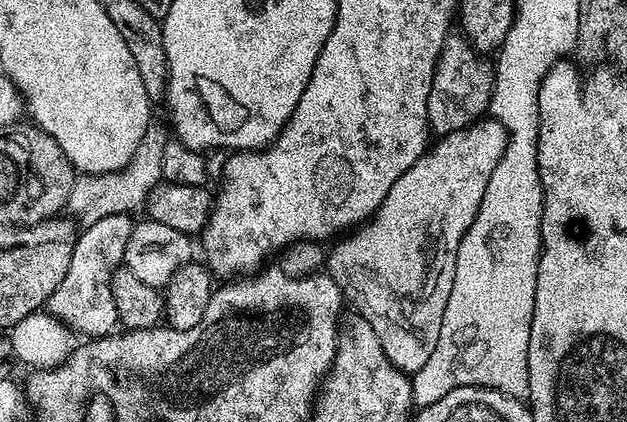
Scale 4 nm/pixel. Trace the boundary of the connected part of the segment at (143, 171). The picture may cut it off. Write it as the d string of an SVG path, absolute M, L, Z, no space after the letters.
M157 127L150 128L145 133L143 140L139 143L136 153L124 170L118 170L115 173L96 173L81 175L76 178L69 192L68 212L71 214L72 220L78 226L89 228L100 219L105 219L107 215L133 213L137 208L144 206L145 199L154 186L160 184L163 176L163 150L165 150L166 141L169 135Z

